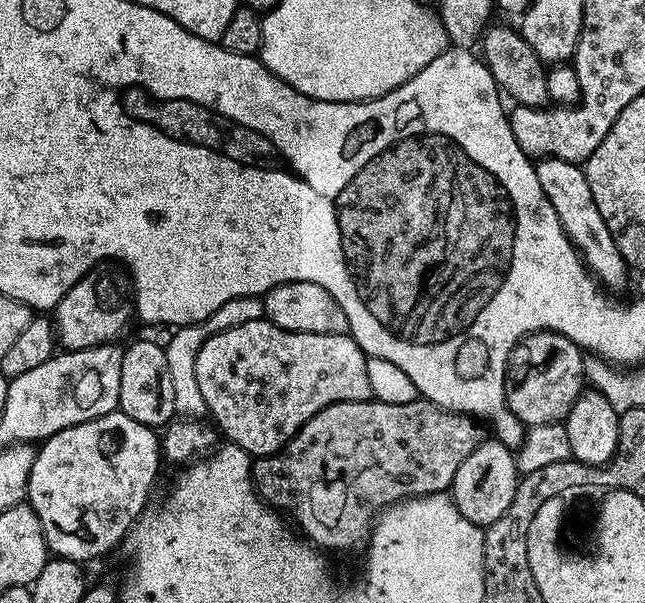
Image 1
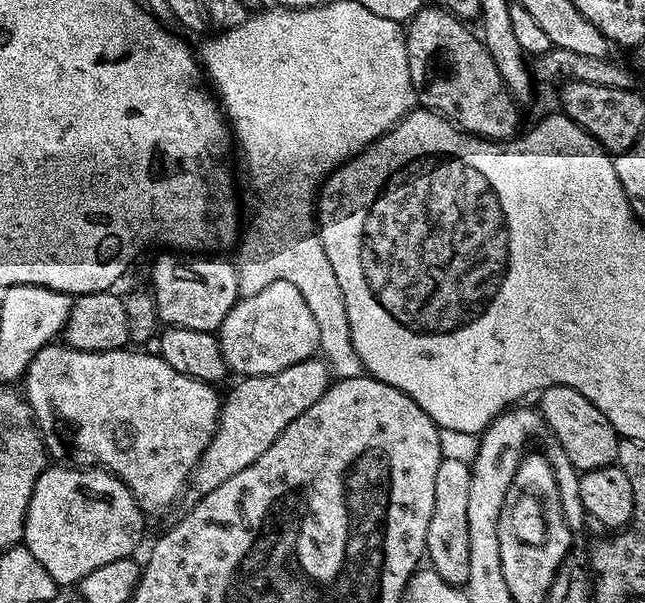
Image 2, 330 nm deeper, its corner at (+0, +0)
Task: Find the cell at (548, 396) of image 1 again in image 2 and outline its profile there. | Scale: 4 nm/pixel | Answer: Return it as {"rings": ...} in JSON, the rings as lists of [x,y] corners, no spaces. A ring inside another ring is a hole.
{"rings":[[[550,386],[539,393],[538,411],[541,421],[552,431],[554,439],[560,443],[563,459],[569,460],[577,473],[583,474],[598,468],[607,468],[616,464],[616,455],[621,437],[616,435],[614,426],[606,422],[602,410],[590,402],[590,398],[582,398],[578,390],[570,386]]]}

